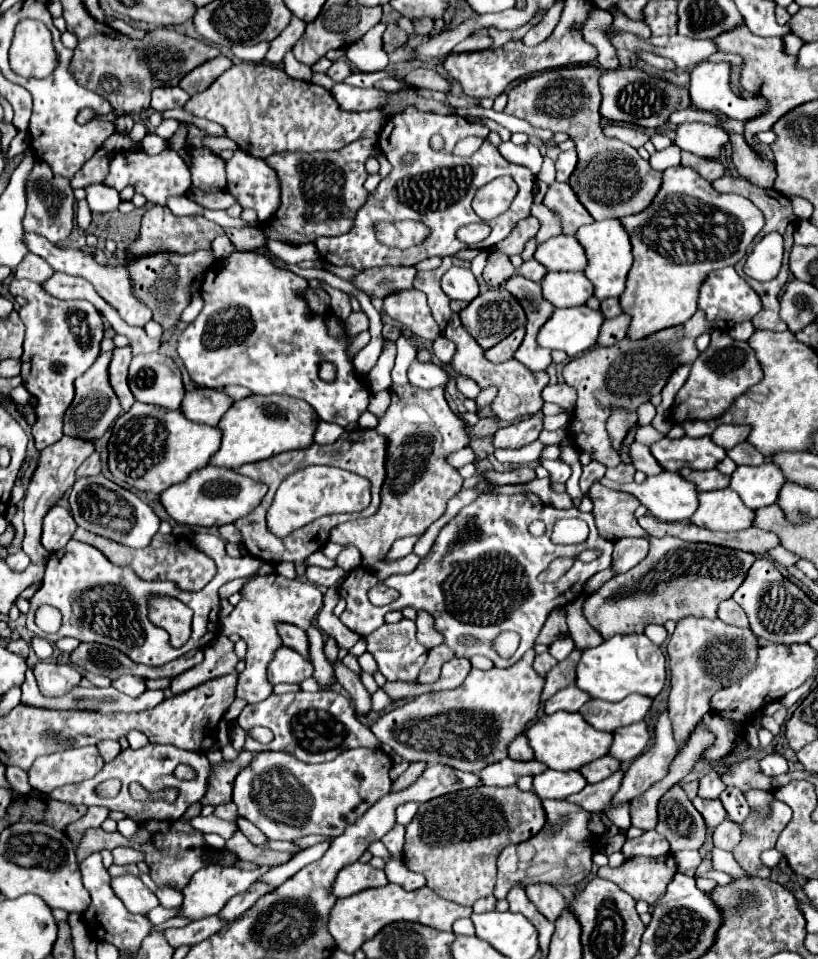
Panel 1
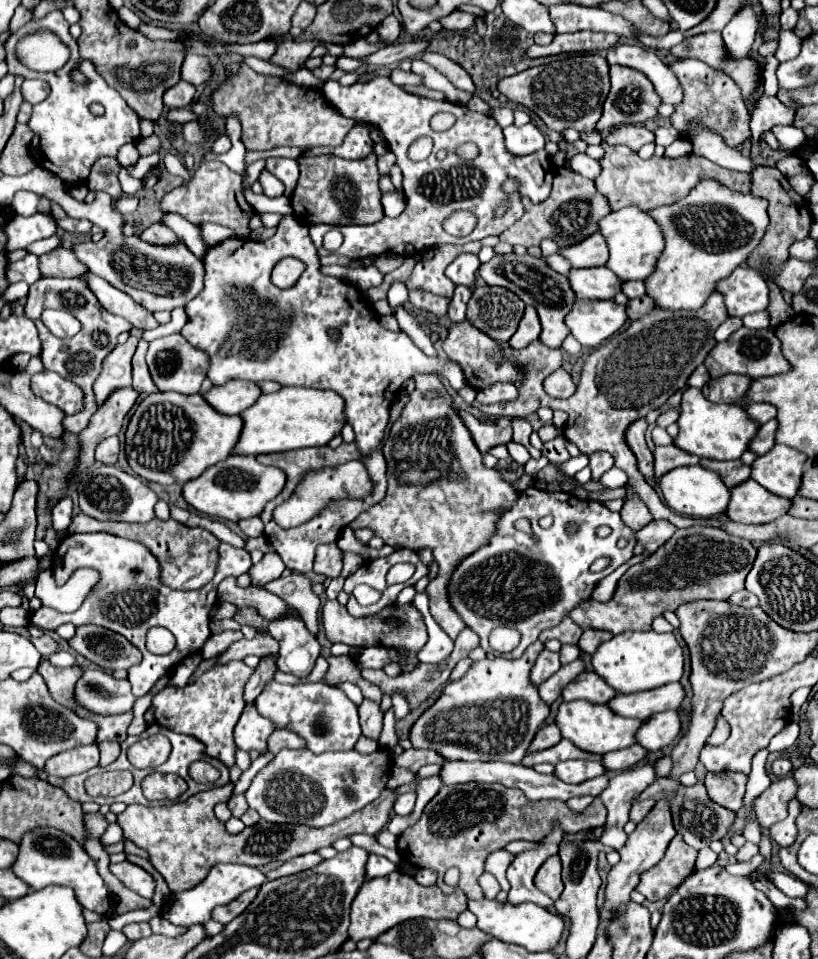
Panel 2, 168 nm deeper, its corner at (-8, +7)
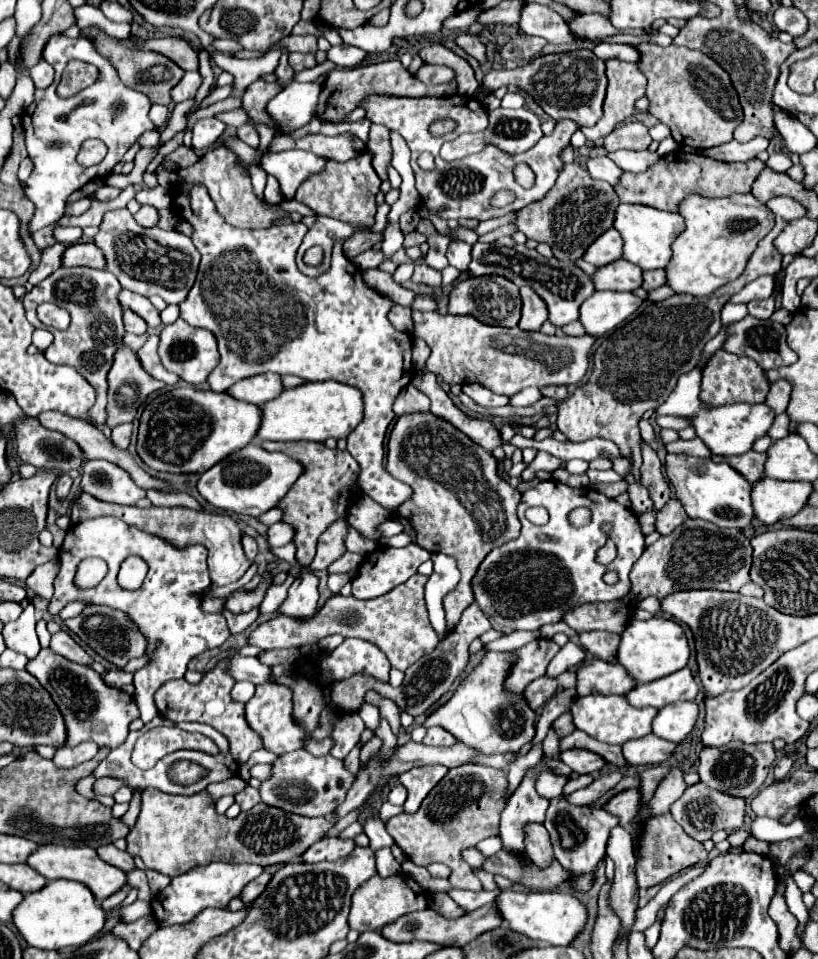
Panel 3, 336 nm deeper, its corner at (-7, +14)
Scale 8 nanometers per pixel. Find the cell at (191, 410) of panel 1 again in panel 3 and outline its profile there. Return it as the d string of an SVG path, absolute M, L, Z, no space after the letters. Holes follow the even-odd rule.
M265 372L265 374L243 378L243 380L235 382L227 390L227 394L235 400L243 400L243 402L251 402L251 404L263 404L265 400L275 398L281 390L283 390L283 386L281 386L279 374Z

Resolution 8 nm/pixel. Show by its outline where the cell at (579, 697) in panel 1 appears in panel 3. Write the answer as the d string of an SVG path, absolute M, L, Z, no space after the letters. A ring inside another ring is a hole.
M593 658L577 668L577 696L587 694L627 694L635 686L635 680L619 668L615 662L603 662Z

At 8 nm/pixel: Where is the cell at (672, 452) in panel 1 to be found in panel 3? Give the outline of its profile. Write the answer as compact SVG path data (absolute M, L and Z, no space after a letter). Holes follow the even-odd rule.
M691 370L683 374L667 398L665 404L657 408L657 414L671 414L681 416L691 422L695 428L697 438L705 442L705 446L719 456L735 456L749 452L753 442L767 434L769 426L773 424L775 412L767 404L725 404L725 406L707 406L701 398L701 370Z

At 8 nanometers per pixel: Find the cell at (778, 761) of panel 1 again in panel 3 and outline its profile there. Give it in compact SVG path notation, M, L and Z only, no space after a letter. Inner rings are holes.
M783 756L781 760L777 760L777 764L775 764L775 768L773 768L773 774L775 774L775 780L783 780L787 774L789 774L789 770L791 770L791 758L787 758L787 756Z

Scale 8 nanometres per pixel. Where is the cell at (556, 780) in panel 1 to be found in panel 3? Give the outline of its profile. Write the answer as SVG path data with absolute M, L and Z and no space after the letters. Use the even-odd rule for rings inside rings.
M567 750L567 752L561 752L559 758L575 774L597 774L605 766L605 760L589 750Z

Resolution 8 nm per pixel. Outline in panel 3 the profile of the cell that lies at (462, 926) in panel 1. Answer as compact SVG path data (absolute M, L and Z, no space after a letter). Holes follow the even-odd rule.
M451 889L451 892L449 892L449 896L451 896L467 914L473 912L473 910L477 910L477 908L481 908L481 906L485 906L485 904L489 904L491 900L495 900L497 894L499 894L499 890L495 890L495 892L487 892L487 890L472 892L469 890Z

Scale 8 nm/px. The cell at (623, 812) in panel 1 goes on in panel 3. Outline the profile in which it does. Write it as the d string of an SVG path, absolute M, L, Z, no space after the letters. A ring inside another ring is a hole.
M494 836L494 837L489 837L481 842L479 842L475 846L484 856L491 856L501 850L503 848L502 841L500 837Z

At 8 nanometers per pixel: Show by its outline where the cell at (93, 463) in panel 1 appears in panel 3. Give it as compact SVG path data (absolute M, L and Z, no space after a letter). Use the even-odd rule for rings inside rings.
M121 424L121 426L115 426L113 428L113 434L111 434L111 442L117 446L117 448L127 448L129 446L129 438L131 438L131 424Z

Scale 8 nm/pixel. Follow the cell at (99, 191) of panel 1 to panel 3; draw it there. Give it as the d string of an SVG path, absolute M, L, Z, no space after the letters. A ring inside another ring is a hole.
M184 145L177 148L175 151L165 157L165 160L169 160L177 163L181 168L186 168L195 164L199 157L195 154L192 148L187 148Z

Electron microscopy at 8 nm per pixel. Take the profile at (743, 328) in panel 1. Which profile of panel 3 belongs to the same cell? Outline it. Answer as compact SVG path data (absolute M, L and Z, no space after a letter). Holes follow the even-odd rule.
M771 296L771 298L767 298L767 300L753 300L753 302L749 302L747 304L747 308L749 308L749 314L753 316L753 318L769 318L771 314L773 314L773 310L775 310L775 296Z

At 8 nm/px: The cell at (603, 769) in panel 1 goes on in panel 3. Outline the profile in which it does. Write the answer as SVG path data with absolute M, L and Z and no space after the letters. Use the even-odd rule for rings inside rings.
M647 734L643 738L635 738L623 744L623 756L631 766L649 766L665 762L677 744L657 738L655 734Z

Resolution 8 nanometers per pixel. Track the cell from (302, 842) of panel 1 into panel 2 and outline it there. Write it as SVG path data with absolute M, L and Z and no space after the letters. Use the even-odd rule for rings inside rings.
M355 834L349 836L352 844L368 851L369 854L377 854L388 858L398 865L401 860L400 853L397 849L387 849L380 845L375 837L366 834ZM398 853L398 854L397 854Z

